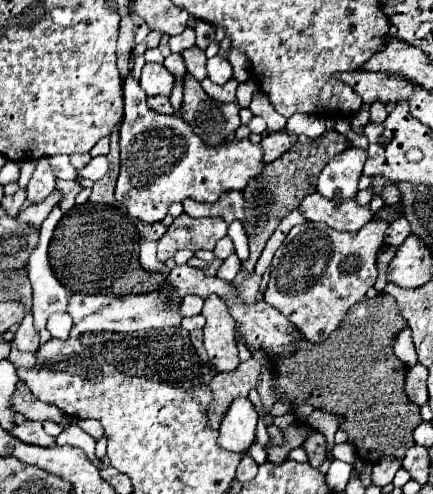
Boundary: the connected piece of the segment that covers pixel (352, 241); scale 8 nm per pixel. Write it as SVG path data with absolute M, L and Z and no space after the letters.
M371 220L357 232L337 232L321 222L305 222L293 226L287 234L285 242L275 252L271 262L271 278L265 290L265 302L277 308L289 322L297 326L311 342L323 342L343 320L349 306L353 306L365 292L375 284L377 270L375 270L375 254L383 246L383 236L387 230L387 222Z

